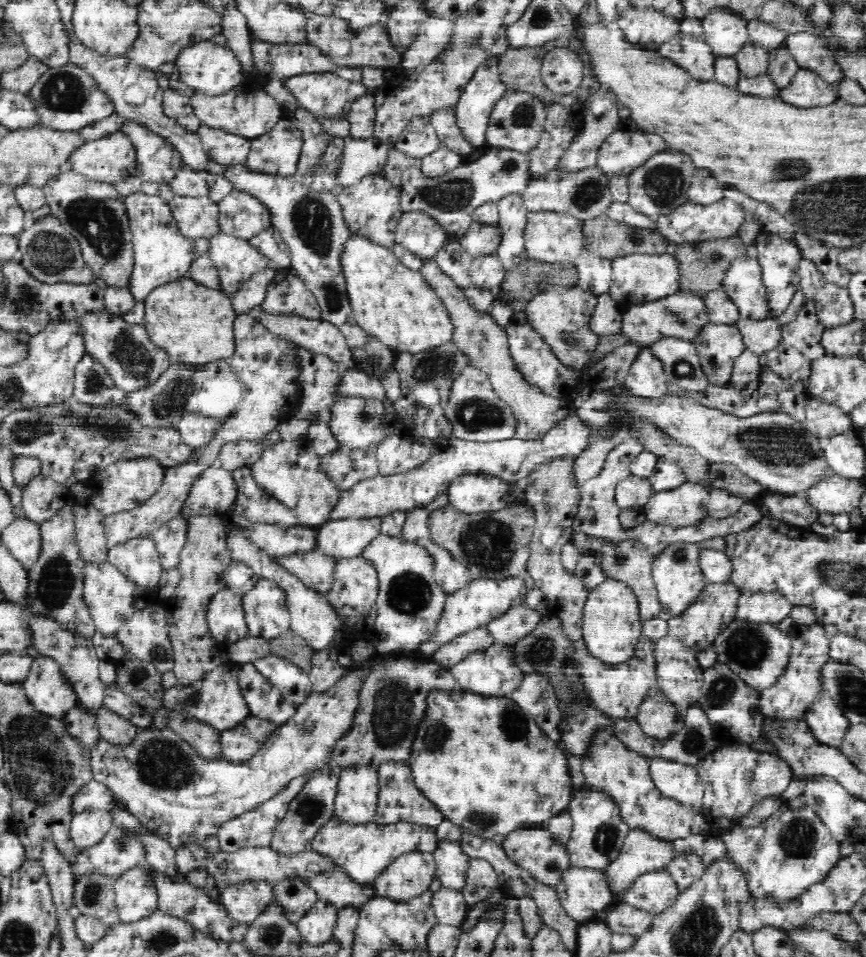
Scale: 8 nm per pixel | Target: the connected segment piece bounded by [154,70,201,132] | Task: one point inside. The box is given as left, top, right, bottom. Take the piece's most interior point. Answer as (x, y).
(176, 106)

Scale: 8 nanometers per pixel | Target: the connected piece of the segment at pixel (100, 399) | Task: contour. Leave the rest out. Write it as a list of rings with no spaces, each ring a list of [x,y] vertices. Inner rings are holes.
[[[90,355],[76,366],[73,396],[85,404],[102,405],[114,396],[115,385],[106,370]]]

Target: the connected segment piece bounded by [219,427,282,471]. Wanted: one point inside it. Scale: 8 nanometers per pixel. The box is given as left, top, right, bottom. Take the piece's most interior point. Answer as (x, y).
(243, 453)

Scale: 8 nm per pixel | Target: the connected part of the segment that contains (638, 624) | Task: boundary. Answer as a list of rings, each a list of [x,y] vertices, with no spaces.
[[[606,579],[600,588],[589,592],[583,610],[582,640],[590,657],[606,667],[624,664],[634,658],[635,648],[643,636],[642,631],[643,621],[639,615],[637,598],[626,584]]]

